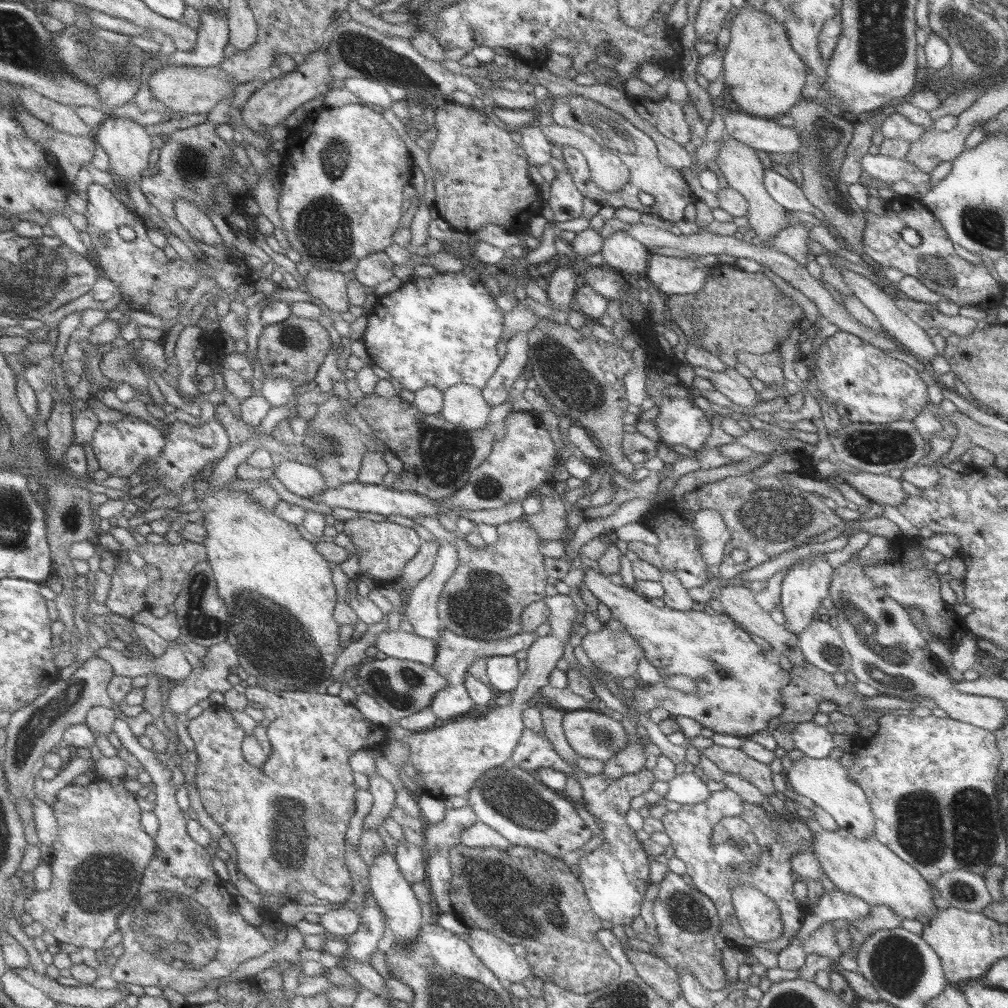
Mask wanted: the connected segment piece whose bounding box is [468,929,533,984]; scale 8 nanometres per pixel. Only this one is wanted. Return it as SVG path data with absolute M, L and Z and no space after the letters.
M470 929L469 935L468 941L475 955L502 980L523 984L526 978L533 975L529 962L520 950L485 930Z

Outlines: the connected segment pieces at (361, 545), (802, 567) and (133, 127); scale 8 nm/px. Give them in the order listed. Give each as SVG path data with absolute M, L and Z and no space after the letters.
M368 518L350 519L344 527L345 534L354 542L360 556L360 572L376 583L400 580L411 560L416 558L425 545L422 536L414 527L402 526L396 522L374 522Z
M822 552L812 553L811 558L790 567L781 583L780 602L778 607L782 608L784 628L788 632L798 636L812 624L813 614L822 606L822 602L828 599L829 586L832 580L833 568L828 563Z
M110 116L99 125L100 130L97 132L97 142L110 157L109 172L117 179L119 183L125 180L140 181L142 173L150 167L150 156L156 149L156 142L146 130L146 126L140 124L136 119L130 117Z

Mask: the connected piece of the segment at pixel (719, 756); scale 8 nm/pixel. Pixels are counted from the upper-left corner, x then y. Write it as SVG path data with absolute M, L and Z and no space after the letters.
M714 743L700 751L720 768L720 772L740 776L742 780L760 789L764 796L771 795L775 791L769 766L751 758L741 748L728 748Z

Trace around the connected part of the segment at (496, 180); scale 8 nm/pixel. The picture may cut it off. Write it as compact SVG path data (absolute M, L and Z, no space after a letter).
M451 100L444 107L436 109L435 122L438 137L428 152L438 195L434 206L452 229L474 234L487 224L493 224L516 234L516 230L522 230L532 216L541 216L544 203L541 191L544 186L532 184L532 180L528 178L525 151L518 146L518 142L512 140L508 132L494 126L488 116Z

